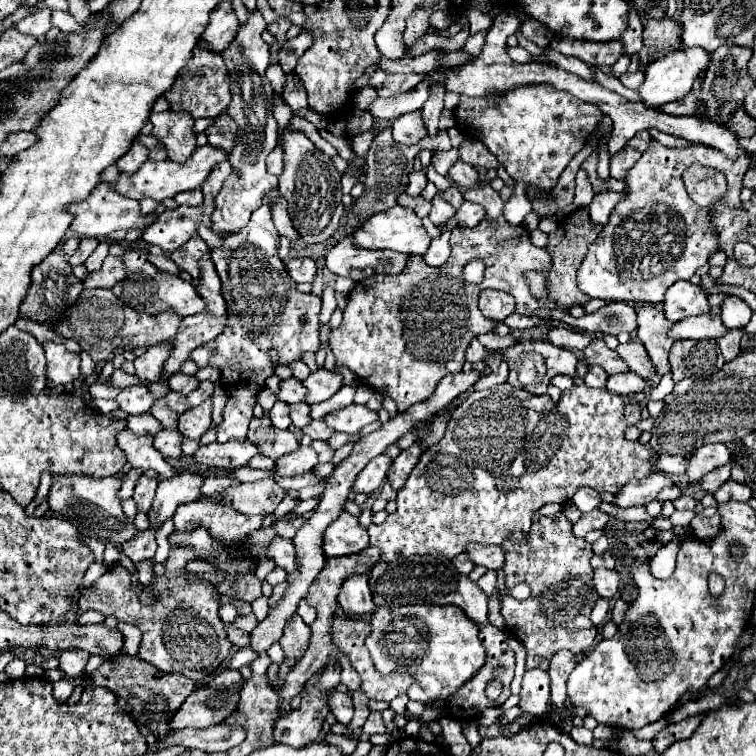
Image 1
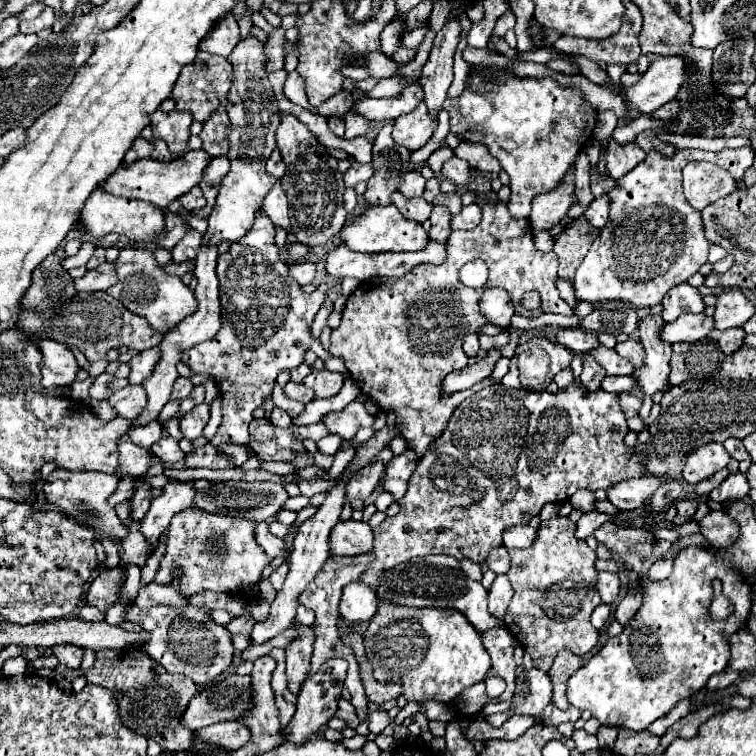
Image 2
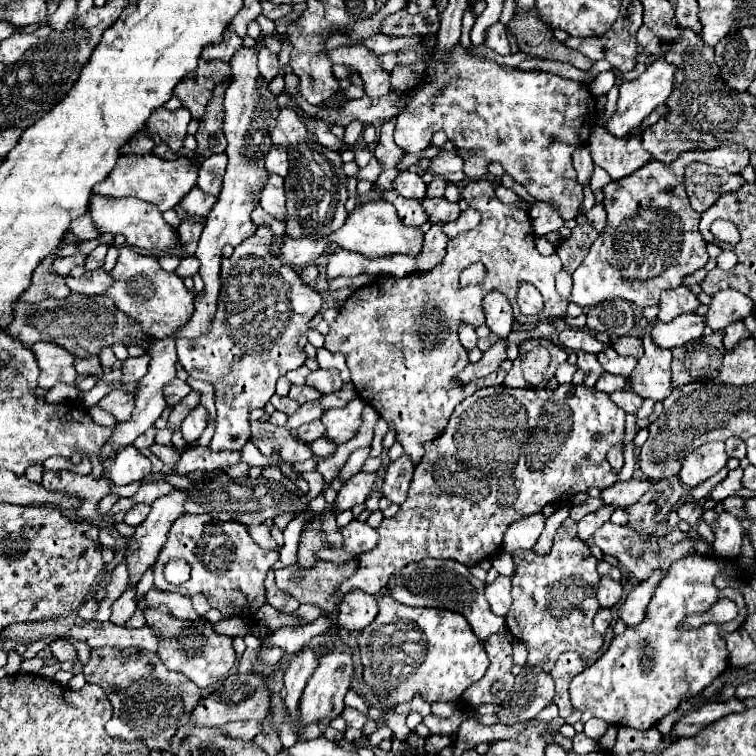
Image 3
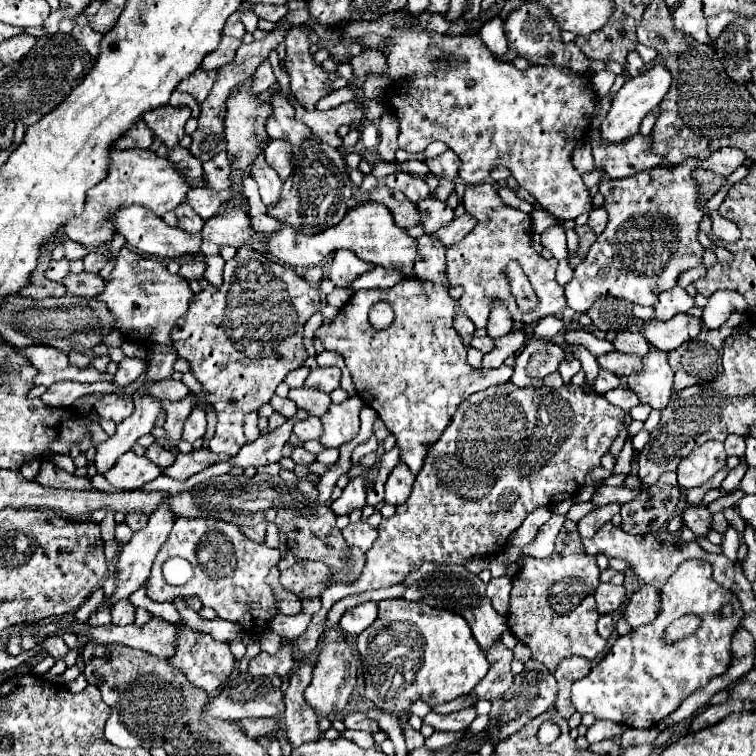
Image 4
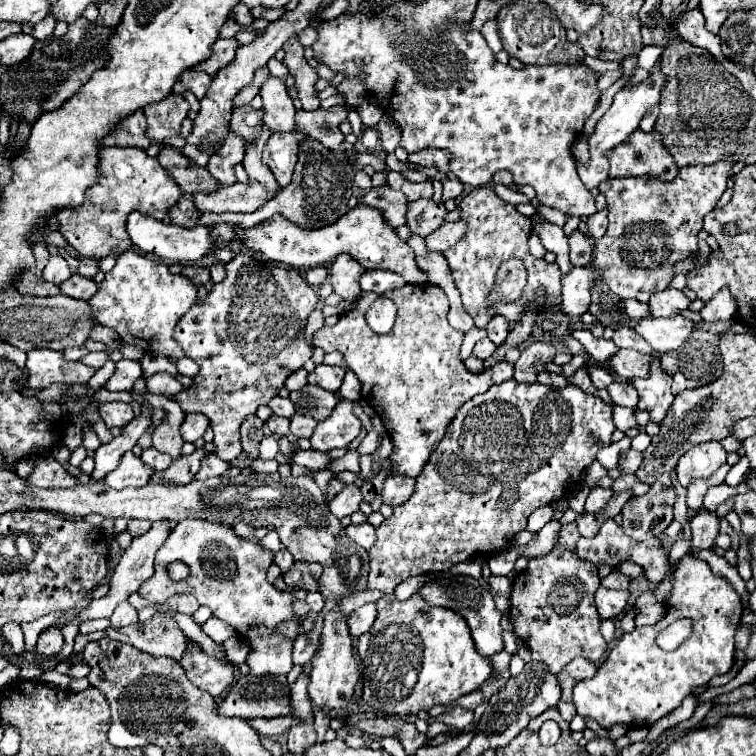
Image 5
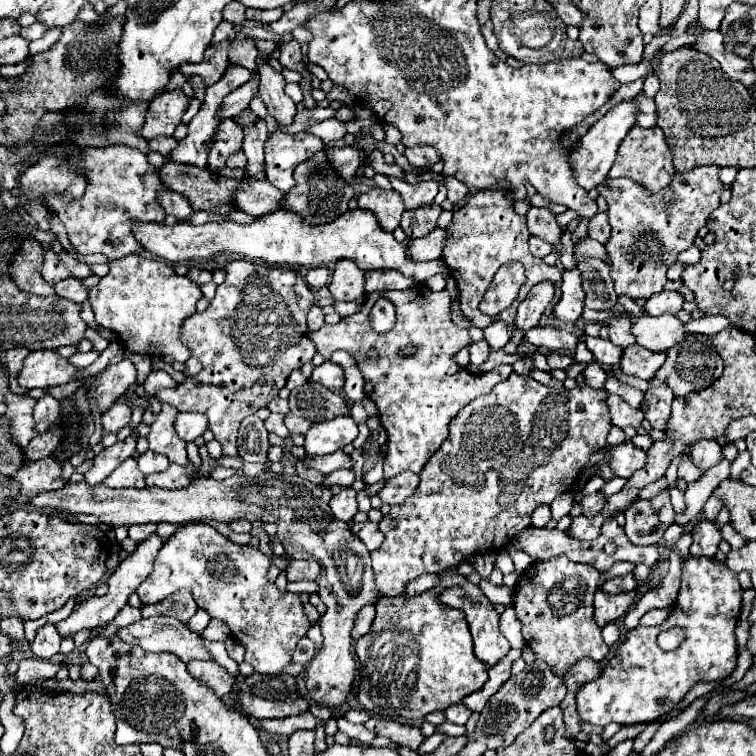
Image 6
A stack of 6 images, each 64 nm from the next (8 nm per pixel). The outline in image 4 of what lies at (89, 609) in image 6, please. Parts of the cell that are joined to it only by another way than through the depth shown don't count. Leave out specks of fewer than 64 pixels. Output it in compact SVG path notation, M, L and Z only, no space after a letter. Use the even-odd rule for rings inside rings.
M158 508L150 520L148 520L148 526L142 530L142 532L136 532L132 536L132 540L128 544L124 544L122 552L120 552L120 558L118 558L118 564L116 564L116 590L112 592L110 596L110 606L116 604L118 600L122 598L128 598L132 592L136 592L140 586L144 586L144 582L150 578L150 568L152 568L152 562L158 554L158 548L166 542L170 530L172 530L172 524L174 524L176 516L172 516L172 512L168 512L168 508Z

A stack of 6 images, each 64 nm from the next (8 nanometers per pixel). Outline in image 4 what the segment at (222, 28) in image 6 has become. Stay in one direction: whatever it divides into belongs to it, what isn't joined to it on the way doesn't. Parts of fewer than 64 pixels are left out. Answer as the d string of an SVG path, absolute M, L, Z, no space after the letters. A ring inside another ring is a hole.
M230 16L228 18L228 22L224 24L224 30L222 30L226 36L233 36L236 38L242 38L244 34L246 34L246 30L244 30L244 24L240 22L240 18L238 16Z

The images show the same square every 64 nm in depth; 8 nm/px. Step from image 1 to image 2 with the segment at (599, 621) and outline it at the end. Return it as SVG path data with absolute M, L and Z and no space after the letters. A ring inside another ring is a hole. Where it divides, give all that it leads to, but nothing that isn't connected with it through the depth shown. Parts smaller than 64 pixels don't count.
M600 604L600 606L592 612L592 626L594 626L596 630L602 630L608 620L610 620L610 606L608 606L608 604Z

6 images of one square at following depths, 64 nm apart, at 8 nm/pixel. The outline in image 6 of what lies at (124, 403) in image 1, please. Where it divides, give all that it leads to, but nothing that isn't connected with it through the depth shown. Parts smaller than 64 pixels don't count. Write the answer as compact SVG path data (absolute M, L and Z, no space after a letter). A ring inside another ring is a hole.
M116 402L116 404L102 416L102 424L104 424L104 430L106 430L106 432L118 434L120 428L128 426L130 418L132 418L132 408L126 406L126 404Z

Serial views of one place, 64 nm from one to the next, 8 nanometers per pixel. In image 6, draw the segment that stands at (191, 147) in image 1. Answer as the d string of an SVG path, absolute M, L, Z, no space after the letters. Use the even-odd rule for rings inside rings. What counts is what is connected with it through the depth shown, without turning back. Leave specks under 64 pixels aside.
M180 88L162 92L150 102L146 124L142 126L138 136L146 140L152 140L156 136L172 136L186 108L188 108L188 98Z

